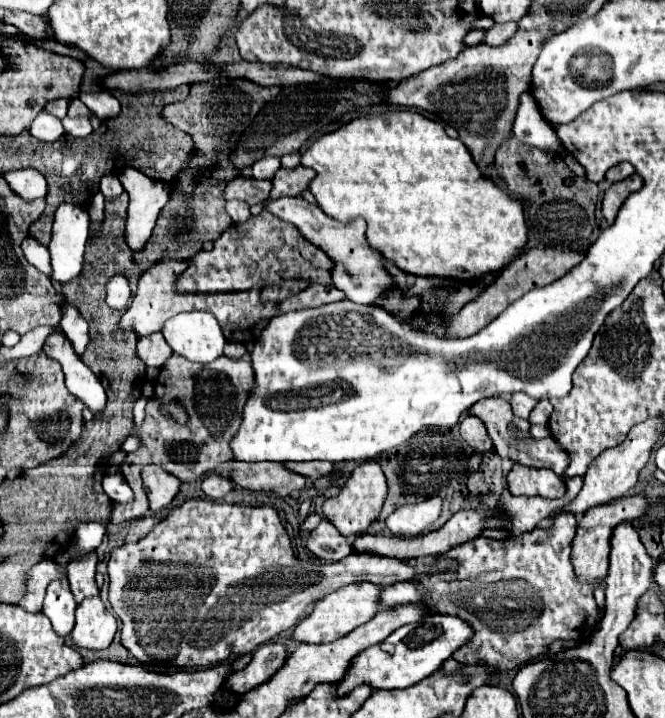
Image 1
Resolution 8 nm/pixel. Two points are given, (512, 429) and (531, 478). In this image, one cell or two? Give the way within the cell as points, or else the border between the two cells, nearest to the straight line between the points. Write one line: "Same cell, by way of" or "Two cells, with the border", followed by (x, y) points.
Two cells, with the border (515, 462), (526, 467), (552, 470), (556, 475), (561, 476)

